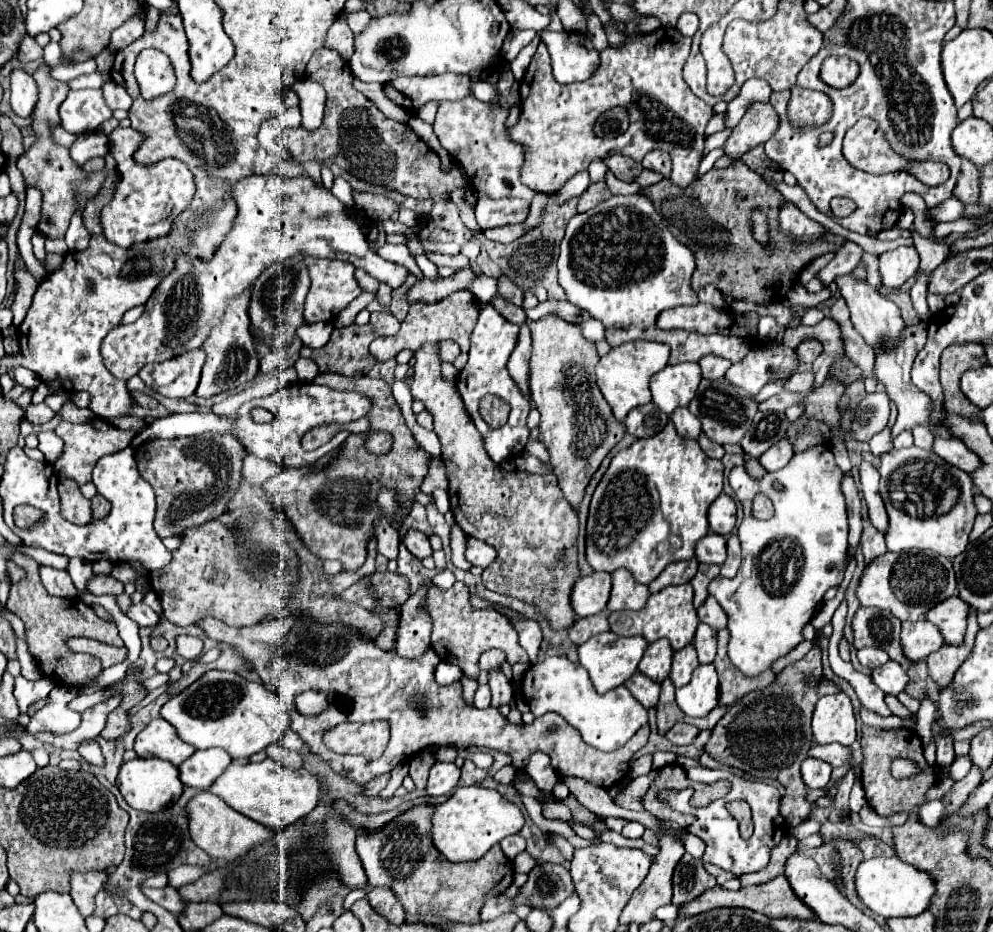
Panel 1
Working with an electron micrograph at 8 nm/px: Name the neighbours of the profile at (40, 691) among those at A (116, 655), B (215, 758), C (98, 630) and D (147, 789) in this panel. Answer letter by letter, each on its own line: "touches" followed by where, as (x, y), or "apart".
A: apart
B: apart
C: touches (53, 676)
D: apart

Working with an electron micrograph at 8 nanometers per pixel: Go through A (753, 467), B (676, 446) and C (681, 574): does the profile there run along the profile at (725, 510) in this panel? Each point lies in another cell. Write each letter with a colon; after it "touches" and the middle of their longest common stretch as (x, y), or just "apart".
A: apart
B: touches (707, 512)
C: apart

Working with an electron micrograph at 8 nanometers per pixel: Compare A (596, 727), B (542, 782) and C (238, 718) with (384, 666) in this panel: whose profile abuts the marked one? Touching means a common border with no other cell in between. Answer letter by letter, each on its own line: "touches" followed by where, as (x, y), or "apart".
A: touches (580, 734)
B: touches (549, 762)
C: touches (283, 700)

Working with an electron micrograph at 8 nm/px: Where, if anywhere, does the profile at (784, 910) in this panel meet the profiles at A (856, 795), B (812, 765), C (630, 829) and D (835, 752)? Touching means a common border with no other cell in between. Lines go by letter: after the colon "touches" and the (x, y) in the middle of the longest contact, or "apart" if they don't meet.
A: apart
B: apart
C: apart
D: apart

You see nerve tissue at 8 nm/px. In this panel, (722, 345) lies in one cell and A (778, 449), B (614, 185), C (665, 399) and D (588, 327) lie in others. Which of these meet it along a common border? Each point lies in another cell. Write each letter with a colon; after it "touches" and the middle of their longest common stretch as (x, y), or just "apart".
A: apart
B: touches (626, 194)
C: touches (682, 362)
D: touches (601, 324)

